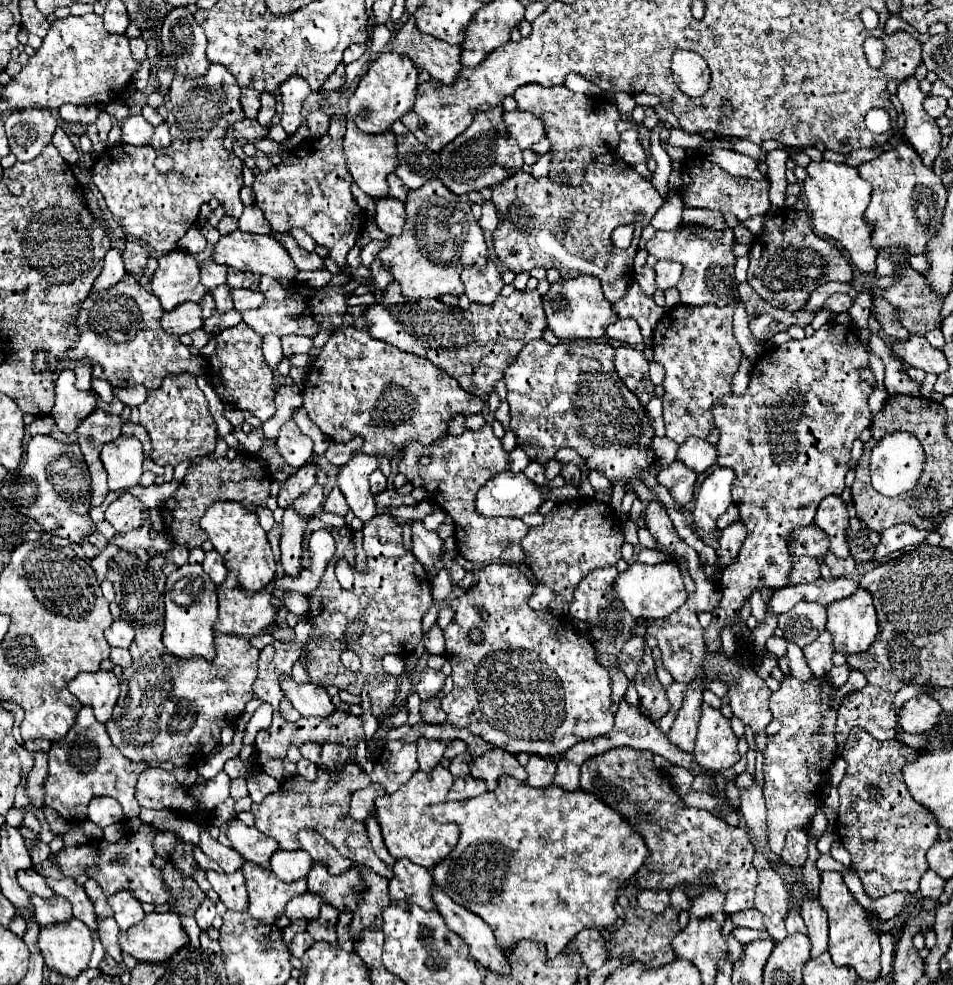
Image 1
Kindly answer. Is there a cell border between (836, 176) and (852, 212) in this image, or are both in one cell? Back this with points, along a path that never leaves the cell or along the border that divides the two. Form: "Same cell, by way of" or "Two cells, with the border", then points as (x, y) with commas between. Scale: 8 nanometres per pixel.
Same cell, by way of (846, 194)

